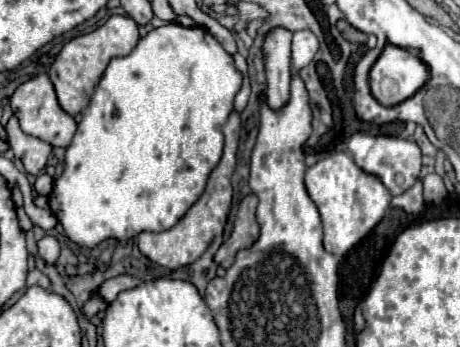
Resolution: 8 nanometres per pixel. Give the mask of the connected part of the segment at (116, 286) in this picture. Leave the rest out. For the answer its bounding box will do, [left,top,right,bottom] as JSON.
[99,274,141,302]

